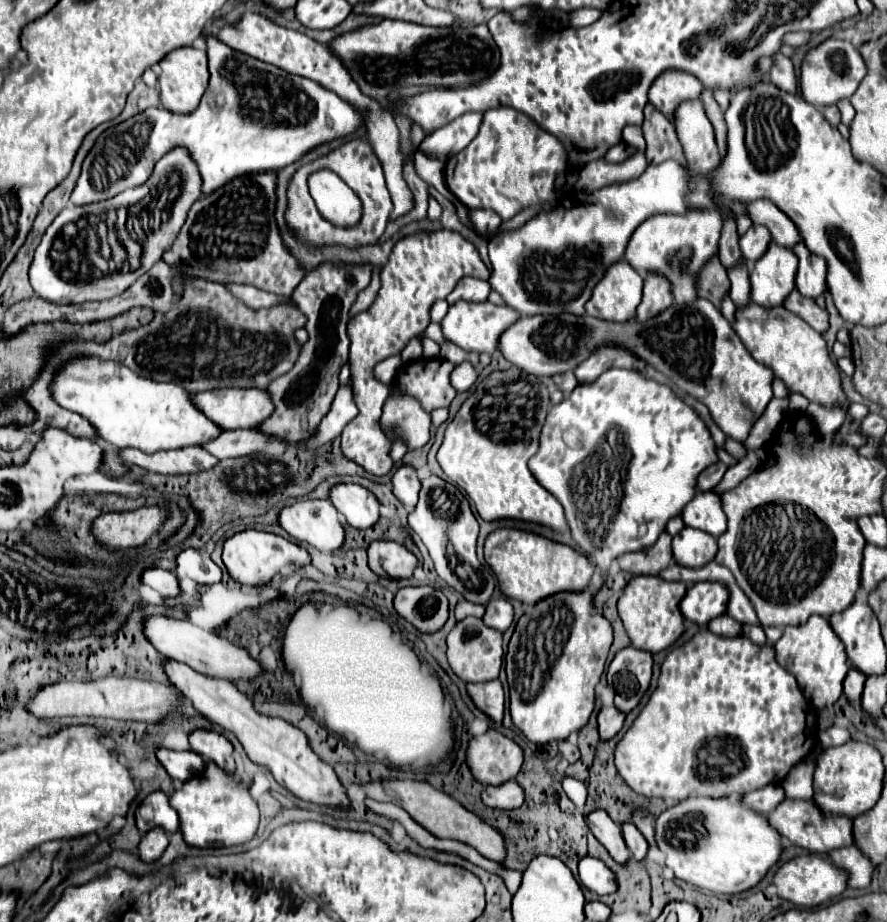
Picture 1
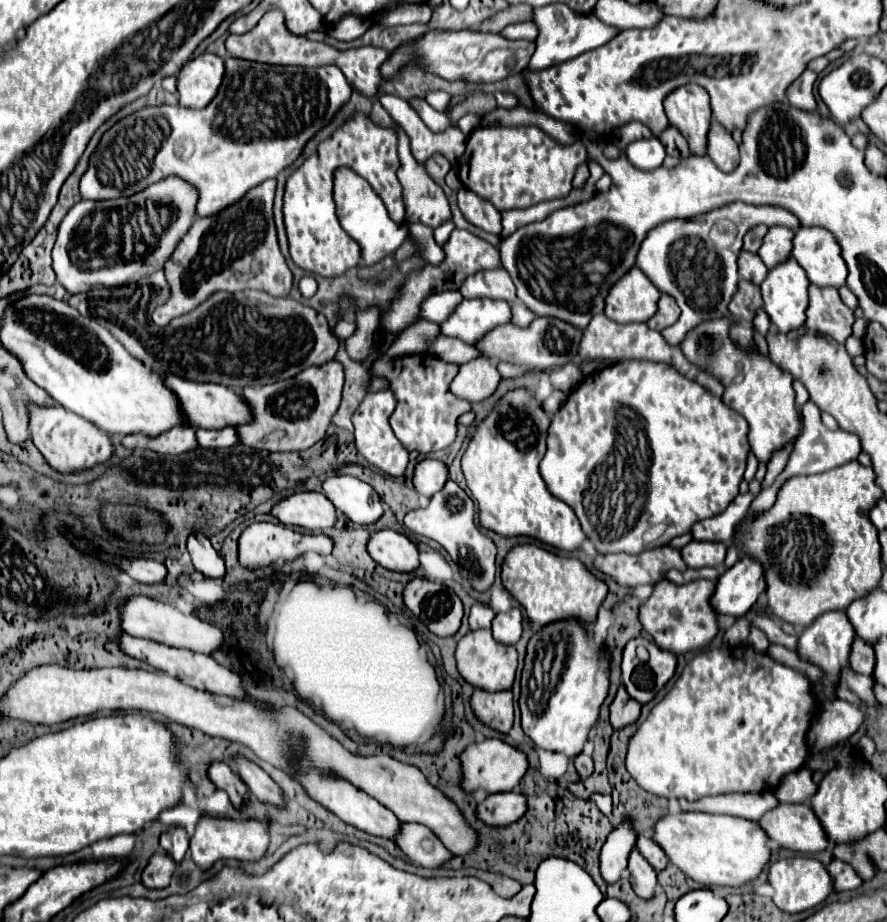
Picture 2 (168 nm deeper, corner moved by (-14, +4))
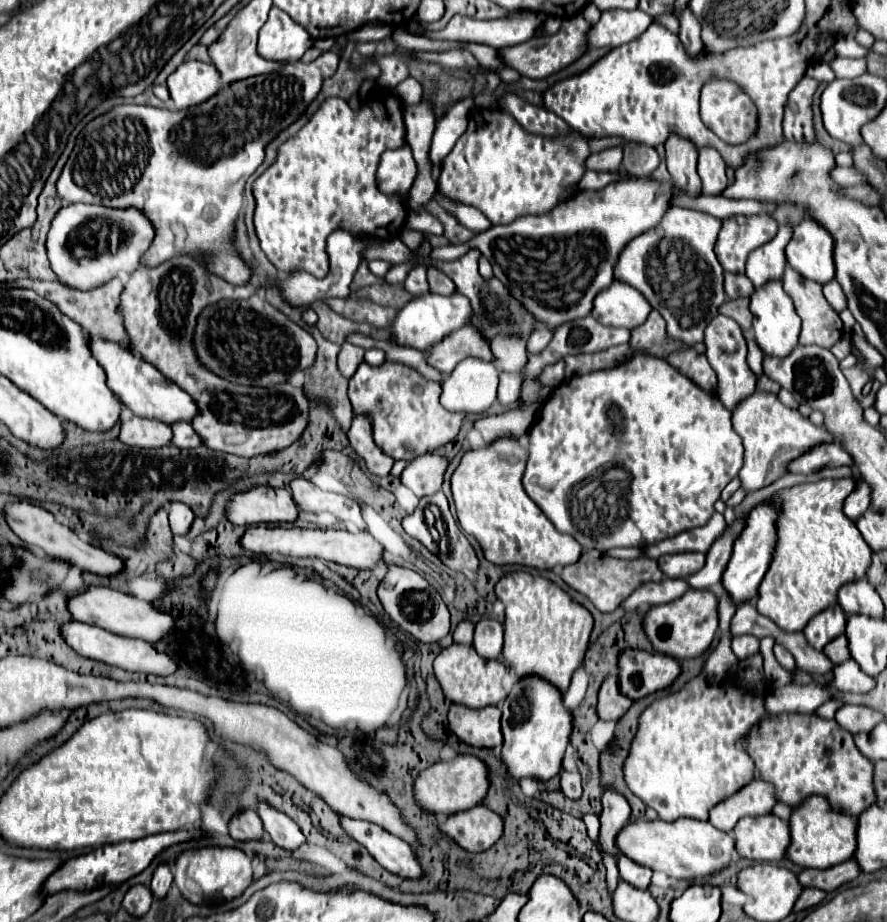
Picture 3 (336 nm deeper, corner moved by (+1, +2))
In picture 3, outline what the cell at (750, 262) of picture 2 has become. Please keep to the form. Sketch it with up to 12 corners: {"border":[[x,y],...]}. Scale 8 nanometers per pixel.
{"border":[[725,273],[727,299],[751,297],[747,275]]}

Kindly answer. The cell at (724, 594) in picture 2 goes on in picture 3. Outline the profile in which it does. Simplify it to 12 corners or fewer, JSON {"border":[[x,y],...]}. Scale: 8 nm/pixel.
{"border":[[755,505],[733,545],[723,587],[757,597],[777,541],[777,505]]}

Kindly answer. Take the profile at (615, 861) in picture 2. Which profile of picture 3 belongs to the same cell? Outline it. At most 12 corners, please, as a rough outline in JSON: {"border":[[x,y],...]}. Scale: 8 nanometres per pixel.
{"border":[[613,787],[603,793],[601,847],[617,855],[615,837],[629,821],[629,803]]}

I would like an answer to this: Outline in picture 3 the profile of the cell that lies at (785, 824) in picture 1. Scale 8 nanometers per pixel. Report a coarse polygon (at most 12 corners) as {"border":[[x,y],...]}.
{"border":[[771,813],[741,819],[737,853],[781,861],[789,825]]}

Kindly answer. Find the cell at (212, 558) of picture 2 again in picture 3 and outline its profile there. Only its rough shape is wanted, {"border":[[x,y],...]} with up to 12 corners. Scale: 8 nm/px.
{"border":[[179,501],[169,507],[175,535],[185,535],[193,523],[193,511]]}

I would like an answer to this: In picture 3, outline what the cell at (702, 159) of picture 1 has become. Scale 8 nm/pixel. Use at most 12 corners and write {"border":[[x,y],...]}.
{"border":[[711,147],[699,151],[697,171],[703,195],[729,185],[727,165]]}

